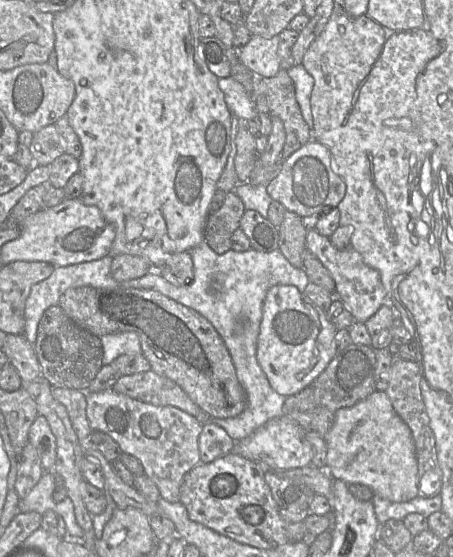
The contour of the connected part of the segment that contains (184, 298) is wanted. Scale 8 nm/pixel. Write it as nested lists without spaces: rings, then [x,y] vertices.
[[[203,240],[188,250],[193,261],[193,281],[189,285],[174,286],[158,272],[148,272],[140,278],[121,284],[126,288],[151,289],[187,306],[206,318],[222,337],[233,364],[237,378],[243,387],[247,406],[233,418],[210,418],[210,422],[222,427],[238,441],[250,436],[267,421],[284,415],[284,396],[270,386],[257,359],[257,340],[262,319],[262,306],[268,289],[274,285],[294,285],[304,293],[309,279],[303,268],[296,268],[279,249],[262,252],[249,249],[237,252],[232,249],[222,254],[214,252]]]

